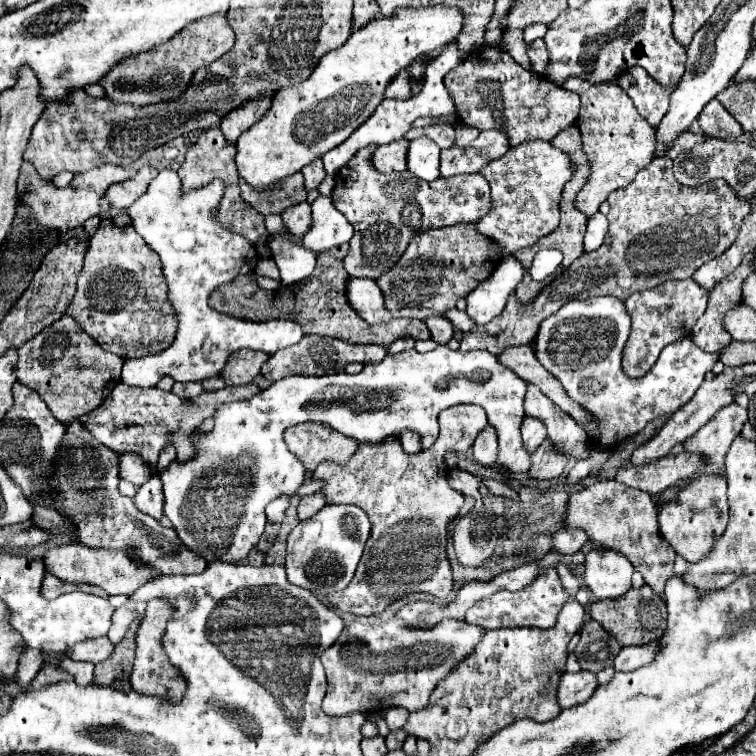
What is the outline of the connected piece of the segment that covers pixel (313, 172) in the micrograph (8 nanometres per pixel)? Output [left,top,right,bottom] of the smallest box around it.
[302,160,326,190]

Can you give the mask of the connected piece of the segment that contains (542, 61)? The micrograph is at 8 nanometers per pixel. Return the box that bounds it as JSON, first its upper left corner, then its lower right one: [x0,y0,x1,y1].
[528,40,548,70]

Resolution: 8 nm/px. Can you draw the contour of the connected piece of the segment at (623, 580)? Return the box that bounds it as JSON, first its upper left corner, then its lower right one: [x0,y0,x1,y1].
[582,550,634,598]

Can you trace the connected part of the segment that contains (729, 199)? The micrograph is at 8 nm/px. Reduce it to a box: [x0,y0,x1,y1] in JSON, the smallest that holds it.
[460,158,752,356]

